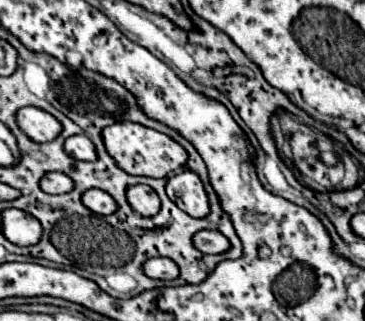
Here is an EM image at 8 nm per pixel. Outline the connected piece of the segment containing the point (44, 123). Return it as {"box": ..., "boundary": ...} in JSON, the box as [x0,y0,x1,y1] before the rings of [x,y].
{"box":[18,107,62,143],"boundary":[[[22,107],[18,111],[18,125],[32,141],[38,143],[54,141],[62,133],[62,123],[38,107]]]}

